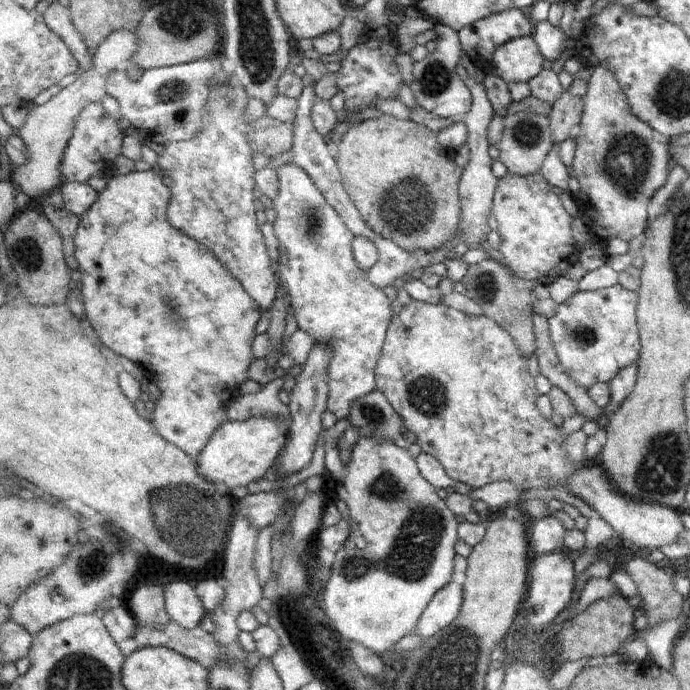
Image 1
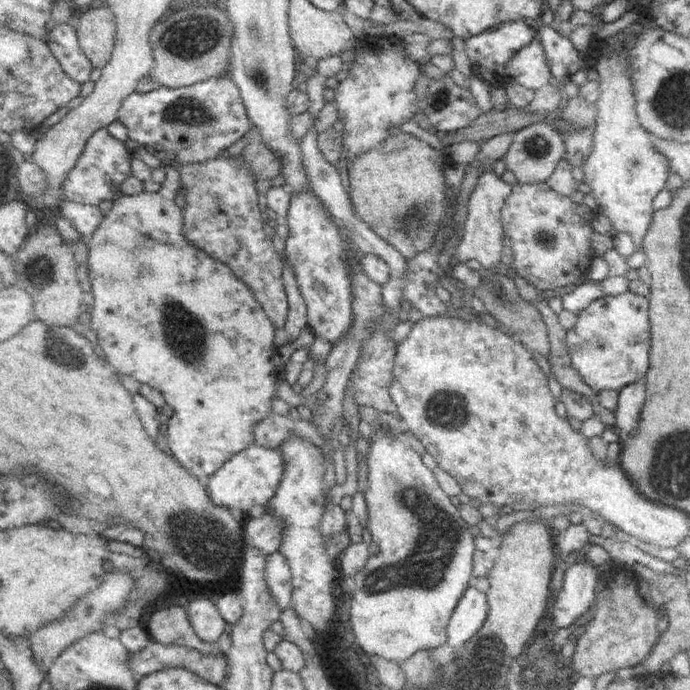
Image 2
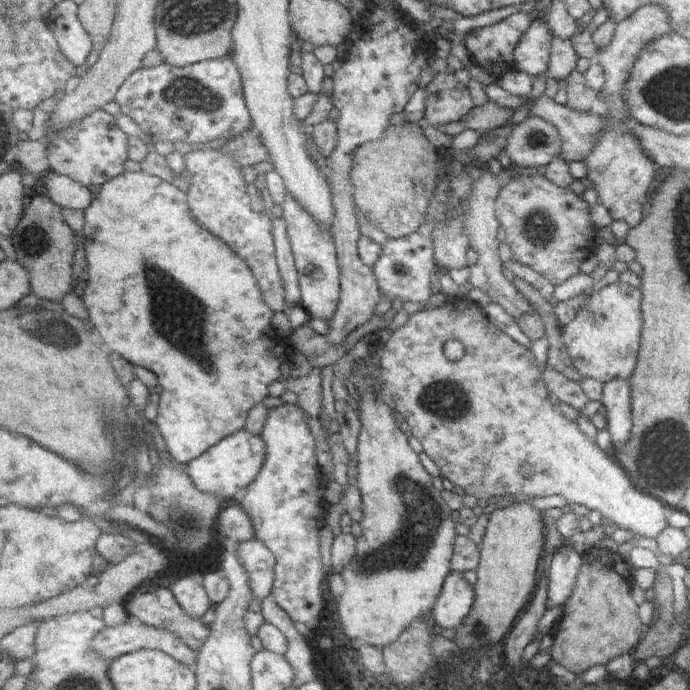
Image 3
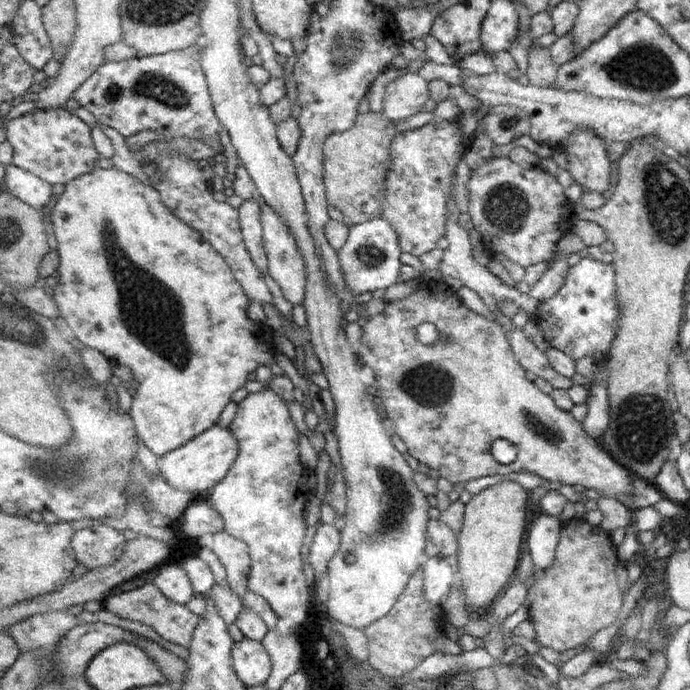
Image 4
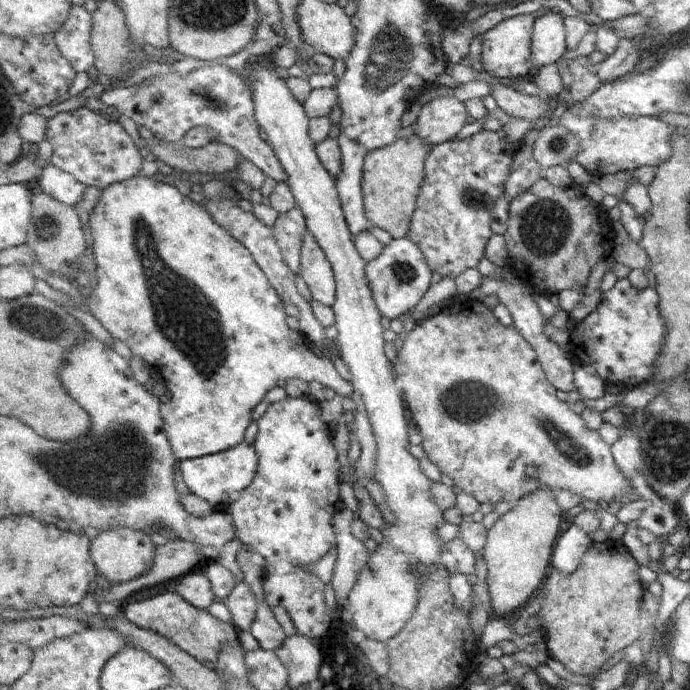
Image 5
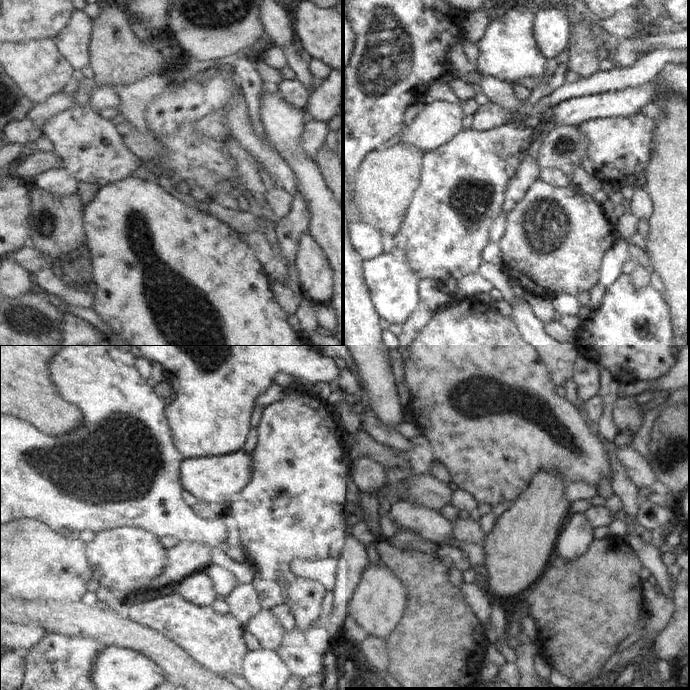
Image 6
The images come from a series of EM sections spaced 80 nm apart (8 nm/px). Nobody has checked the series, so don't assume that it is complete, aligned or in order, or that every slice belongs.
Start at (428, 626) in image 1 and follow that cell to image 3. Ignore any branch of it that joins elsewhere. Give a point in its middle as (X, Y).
(456, 602)

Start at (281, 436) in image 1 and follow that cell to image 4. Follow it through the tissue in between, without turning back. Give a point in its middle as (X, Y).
(204, 463)

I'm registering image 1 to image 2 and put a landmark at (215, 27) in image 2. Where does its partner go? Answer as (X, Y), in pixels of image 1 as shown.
(213, 8)

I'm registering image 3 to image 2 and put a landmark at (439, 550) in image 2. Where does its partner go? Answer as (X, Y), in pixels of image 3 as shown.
(422, 537)

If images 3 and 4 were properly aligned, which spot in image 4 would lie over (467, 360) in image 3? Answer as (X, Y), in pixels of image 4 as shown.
(438, 343)

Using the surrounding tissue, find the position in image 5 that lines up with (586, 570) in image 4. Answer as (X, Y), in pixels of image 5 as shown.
(607, 592)

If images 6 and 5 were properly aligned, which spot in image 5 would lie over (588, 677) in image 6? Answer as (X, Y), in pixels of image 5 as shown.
(590, 680)

